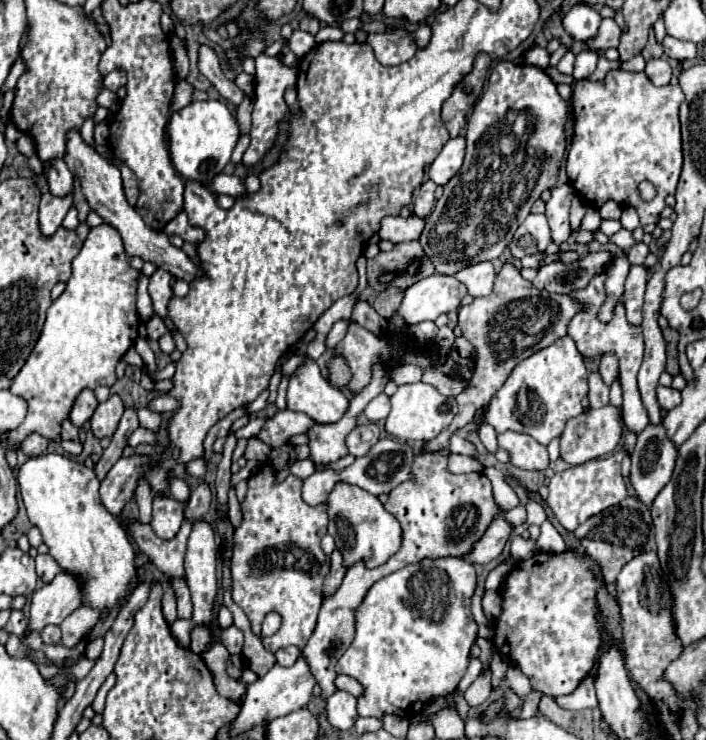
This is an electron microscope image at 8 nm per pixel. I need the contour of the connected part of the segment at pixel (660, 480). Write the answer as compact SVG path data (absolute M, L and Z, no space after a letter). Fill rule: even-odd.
M648 425L644 431L638 433L638 441L632 453L632 471L630 471L630 481L634 485L636 497L640 501L644 501L646 505L652 505L654 497L660 493L660 489L670 481L674 465L678 459L678 449L674 445L674 441L666 435L664 425Z

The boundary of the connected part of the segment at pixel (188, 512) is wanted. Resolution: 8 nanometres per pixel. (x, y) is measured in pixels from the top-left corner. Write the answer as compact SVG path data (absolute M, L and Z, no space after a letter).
M198 483L198 485L194 485L192 495L190 495L190 501L184 507L184 515L190 521L202 519L208 513L210 503L212 503L212 491L210 491L210 487L206 483Z

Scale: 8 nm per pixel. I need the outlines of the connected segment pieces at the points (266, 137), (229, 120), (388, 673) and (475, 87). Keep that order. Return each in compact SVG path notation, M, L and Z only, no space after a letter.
M258 55L256 57L256 89L254 89L254 111L252 111L252 131L250 131L250 145L244 153L242 163L254 165L258 163L266 149L270 149L274 137L276 137L276 127L278 121L288 113L288 105L284 101L284 91L296 83L296 69L286 67L280 57L268 57L268 55Z
M194 101L184 109L174 111L170 115L170 121L166 123L166 133L168 133L168 151L174 169L184 179L198 183L206 183L218 173L222 173L240 137L234 115L220 101Z
M440 557L440 559L422 559L420 563L416 565L406 565L404 569L392 573L392 575L386 575L382 577L380 581L376 581L364 601L360 603L360 607L356 609L356 635L354 635L354 641L352 645L348 647L348 651L340 657L338 665L336 665L336 671L338 673L344 673L344 675L350 675L354 677L356 681L360 681L364 685L364 695L358 699L358 715L360 717L376 717L376 719L382 719L382 715L388 715L388 713L394 713L394 715L400 715L404 713L406 709L412 709L418 705L418 709L414 711L420 711L432 697L440 697L440 695L448 695L452 693L462 675L466 673L468 669L468 663L470 663L470 647L472 643L476 641L476 621L470 613L470 599L474 595L474 589L476 589L476 571L474 571L474 565L468 563L468 561L462 561L460 557Z
M480 53L474 61L472 73L468 73L454 89L452 97L442 105L442 121L446 129L450 131L450 137L458 137L462 127L466 125L466 115L474 107L476 99L482 93L488 69L490 69L490 57L486 53Z

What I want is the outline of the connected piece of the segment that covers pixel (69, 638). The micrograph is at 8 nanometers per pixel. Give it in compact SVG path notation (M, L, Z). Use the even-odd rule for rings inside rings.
M78 607L60 625L60 629L62 629L62 645L64 647L74 647L78 641L82 641L88 635L88 631L96 623L98 623L98 613L94 613L94 609Z

